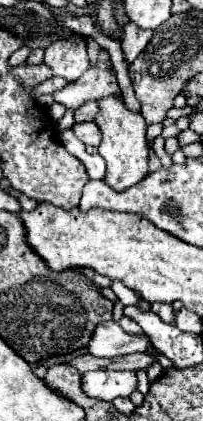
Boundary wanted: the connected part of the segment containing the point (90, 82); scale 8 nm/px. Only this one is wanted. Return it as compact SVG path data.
M100 55L100 63L94 69L88 69L82 79L68 83L66 87L52 93L54 101L64 105L66 109L78 109L86 101L96 101L100 97L108 97L114 93L120 93L120 87L116 83L116 77L108 73L110 61L108 55Z

